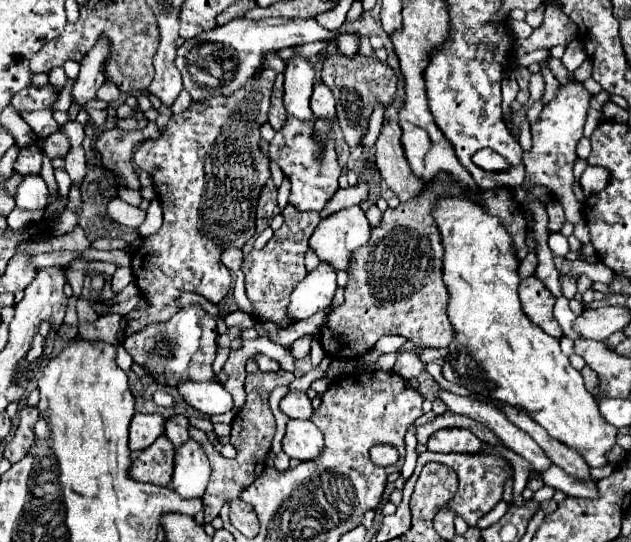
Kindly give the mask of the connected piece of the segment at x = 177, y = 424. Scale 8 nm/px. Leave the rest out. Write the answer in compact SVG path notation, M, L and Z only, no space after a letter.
M177 414L177 416L171 416L167 420L167 428L165 428L165 434L167 438L175 444L175 448L181 448L185 442L191 440L189 436L189 418L185 414Z

